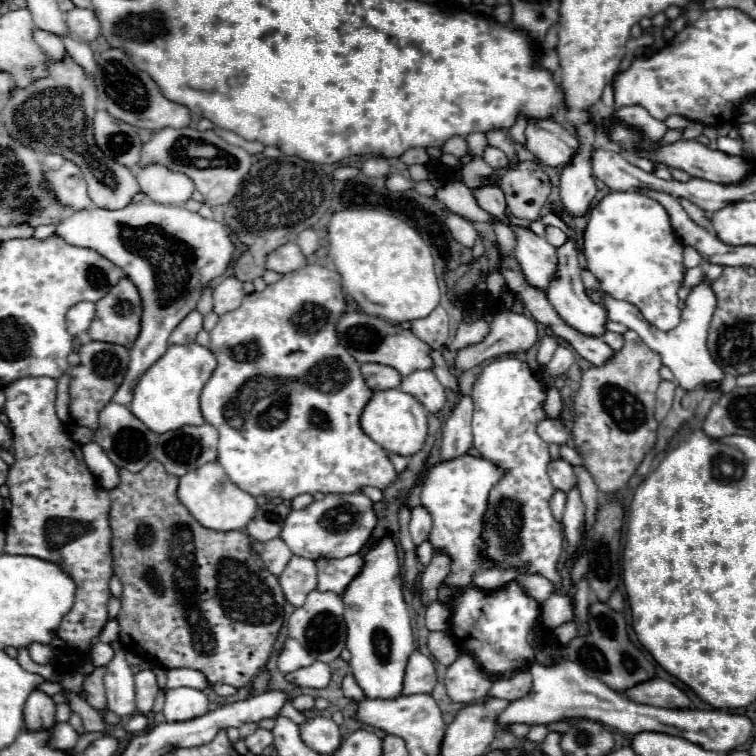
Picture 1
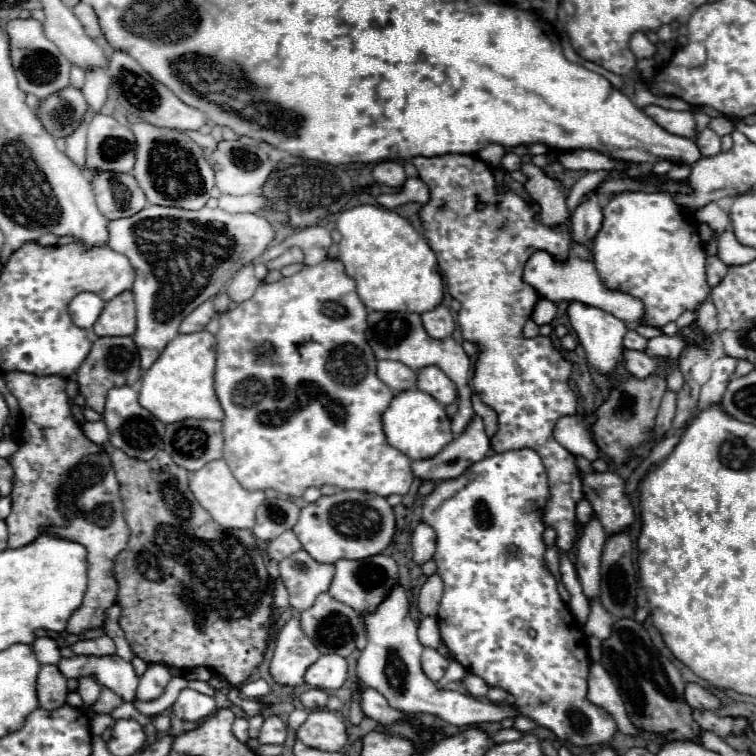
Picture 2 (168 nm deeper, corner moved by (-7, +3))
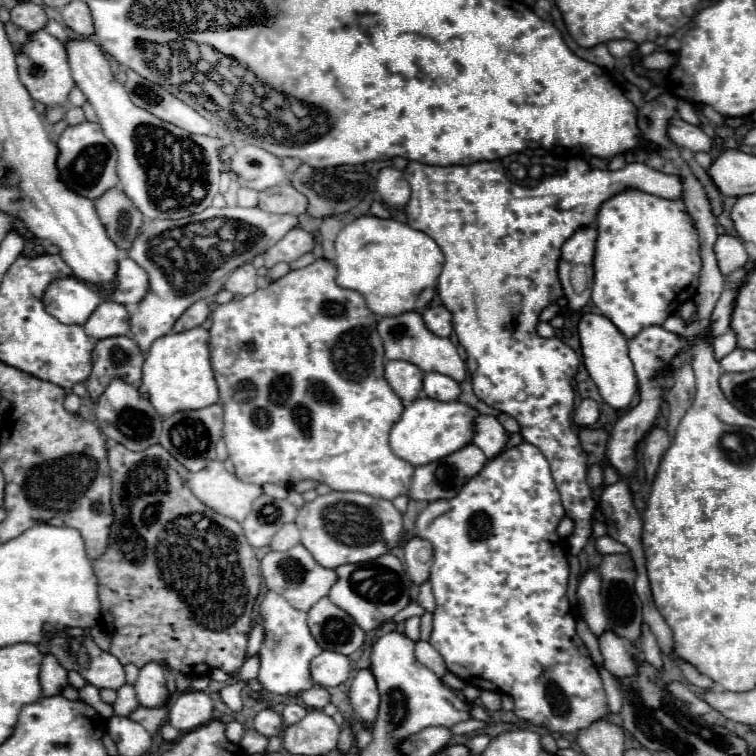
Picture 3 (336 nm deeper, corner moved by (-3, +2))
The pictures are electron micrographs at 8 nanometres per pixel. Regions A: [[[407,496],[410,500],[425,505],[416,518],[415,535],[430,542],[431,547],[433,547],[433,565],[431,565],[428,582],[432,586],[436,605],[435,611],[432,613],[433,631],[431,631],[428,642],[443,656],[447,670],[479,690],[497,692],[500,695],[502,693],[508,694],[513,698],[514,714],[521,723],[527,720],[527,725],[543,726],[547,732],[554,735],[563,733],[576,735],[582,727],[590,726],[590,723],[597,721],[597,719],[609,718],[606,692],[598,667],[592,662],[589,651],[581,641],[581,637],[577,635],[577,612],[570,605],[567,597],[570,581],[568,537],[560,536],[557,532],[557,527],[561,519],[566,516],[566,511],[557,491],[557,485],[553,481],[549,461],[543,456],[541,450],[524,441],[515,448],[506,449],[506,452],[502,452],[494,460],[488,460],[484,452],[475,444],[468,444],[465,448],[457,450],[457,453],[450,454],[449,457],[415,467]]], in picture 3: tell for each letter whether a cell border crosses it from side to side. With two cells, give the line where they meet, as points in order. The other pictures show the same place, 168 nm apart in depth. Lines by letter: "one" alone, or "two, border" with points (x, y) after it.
A: two, border (488, 460), (480, 471), (460, 488), (454, 497), (437, 499), (424, 504)

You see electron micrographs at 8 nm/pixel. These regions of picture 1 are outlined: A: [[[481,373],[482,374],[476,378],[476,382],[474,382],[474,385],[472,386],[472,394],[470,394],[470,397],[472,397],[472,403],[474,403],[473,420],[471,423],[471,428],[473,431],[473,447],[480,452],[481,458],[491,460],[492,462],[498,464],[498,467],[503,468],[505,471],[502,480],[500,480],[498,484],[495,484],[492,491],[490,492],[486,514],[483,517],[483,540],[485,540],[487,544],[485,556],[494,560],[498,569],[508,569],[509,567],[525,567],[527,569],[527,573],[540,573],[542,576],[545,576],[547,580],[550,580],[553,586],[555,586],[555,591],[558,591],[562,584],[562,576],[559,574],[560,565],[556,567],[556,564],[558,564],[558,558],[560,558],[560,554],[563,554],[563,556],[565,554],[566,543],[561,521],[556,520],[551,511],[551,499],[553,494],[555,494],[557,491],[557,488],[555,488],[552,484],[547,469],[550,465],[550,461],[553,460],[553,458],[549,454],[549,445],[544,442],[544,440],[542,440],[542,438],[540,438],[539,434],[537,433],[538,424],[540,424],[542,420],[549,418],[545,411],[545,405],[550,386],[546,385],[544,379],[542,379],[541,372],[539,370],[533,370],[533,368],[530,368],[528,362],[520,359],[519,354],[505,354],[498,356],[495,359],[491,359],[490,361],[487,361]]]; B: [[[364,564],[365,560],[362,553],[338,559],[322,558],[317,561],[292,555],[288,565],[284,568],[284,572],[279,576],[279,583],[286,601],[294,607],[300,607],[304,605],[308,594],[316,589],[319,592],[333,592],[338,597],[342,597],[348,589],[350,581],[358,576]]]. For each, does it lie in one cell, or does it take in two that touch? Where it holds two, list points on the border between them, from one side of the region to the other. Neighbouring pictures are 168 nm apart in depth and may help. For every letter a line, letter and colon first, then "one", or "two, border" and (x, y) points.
A: one
B: two, border (316, 561), (316, 575), (317, 588)

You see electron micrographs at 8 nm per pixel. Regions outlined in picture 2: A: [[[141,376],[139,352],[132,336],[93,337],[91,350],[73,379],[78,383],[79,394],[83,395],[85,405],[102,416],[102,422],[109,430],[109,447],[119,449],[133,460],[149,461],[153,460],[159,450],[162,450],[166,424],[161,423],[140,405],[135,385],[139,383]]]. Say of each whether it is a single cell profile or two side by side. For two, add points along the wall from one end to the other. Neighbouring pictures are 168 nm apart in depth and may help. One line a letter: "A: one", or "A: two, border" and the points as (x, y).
A: two, border (134, 386), (125, 384), (113, 388), (106, 395), (102, 415)

